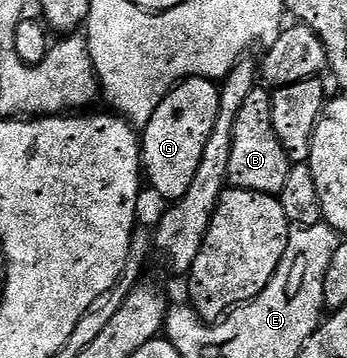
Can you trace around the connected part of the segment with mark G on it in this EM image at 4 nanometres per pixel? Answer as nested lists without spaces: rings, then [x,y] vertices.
[[[186,79],[177,83],[154,109],[154,117],[142,129],[142,171],[152,187],[167,201],[181,199],[202,165],[206,141],[218,121],[220,88],[210,79]]]

